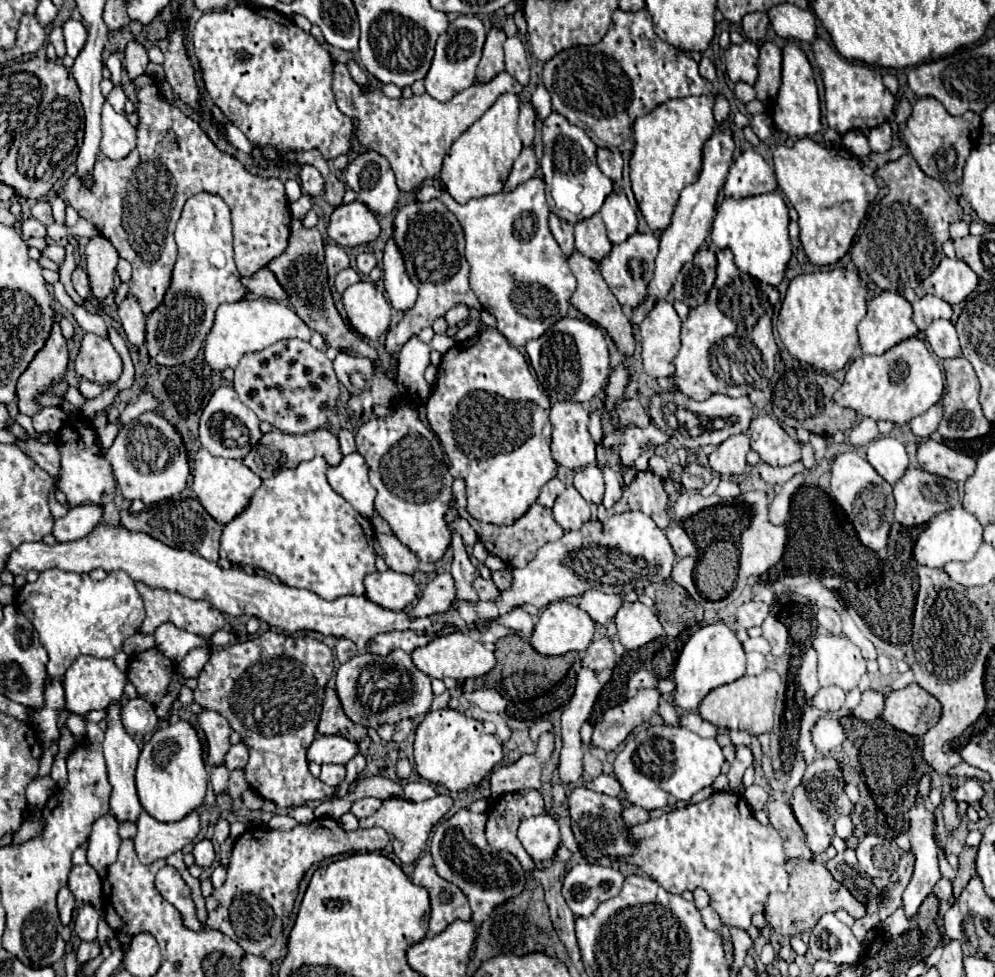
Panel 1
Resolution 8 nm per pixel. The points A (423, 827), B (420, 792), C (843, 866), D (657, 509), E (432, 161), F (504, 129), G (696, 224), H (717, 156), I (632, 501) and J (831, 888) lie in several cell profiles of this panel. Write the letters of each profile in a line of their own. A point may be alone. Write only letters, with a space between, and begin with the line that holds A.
A
B
C
D I
E
F
G H
J

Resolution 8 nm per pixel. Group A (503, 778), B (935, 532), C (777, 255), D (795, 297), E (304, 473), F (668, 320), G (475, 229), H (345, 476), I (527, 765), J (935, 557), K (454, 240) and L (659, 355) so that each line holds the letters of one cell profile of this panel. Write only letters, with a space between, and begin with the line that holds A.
A I
B J
C
D
E
F L
G
H
K

